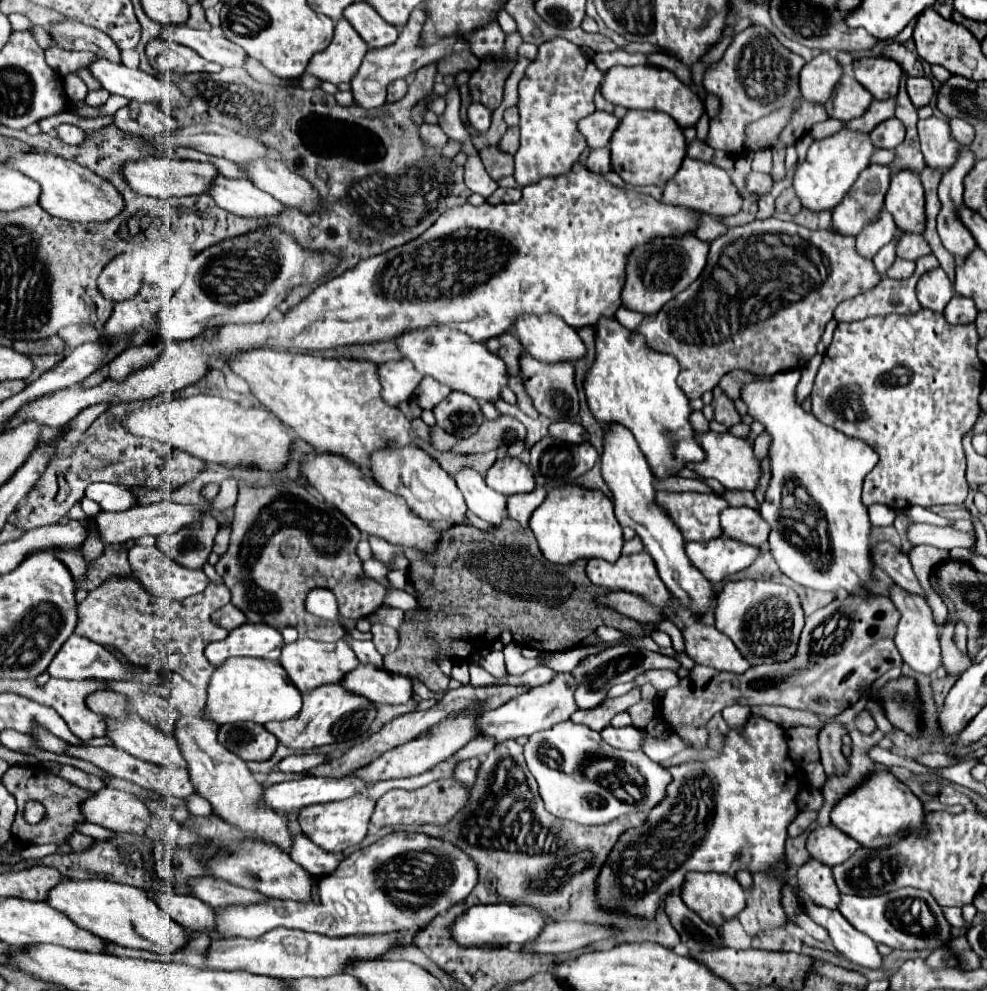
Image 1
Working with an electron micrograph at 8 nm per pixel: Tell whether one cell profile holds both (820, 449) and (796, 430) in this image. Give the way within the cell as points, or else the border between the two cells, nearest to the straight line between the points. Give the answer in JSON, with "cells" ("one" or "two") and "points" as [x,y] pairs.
{"cells":"one","points":[[808,443]]}

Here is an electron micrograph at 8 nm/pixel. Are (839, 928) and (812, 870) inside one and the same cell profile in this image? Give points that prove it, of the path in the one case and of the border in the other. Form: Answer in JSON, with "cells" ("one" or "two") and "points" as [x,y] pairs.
{"cells":"two","points":[[804,898],[808,898],[810,900],[810,903],[813,903],[816,907],[823,907],[826,908],[828,911],[836,911],[836,909],[838,909]]}

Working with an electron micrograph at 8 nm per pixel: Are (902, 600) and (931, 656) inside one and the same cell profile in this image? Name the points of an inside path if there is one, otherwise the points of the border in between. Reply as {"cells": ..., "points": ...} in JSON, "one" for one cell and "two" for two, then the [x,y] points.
{"cells":"one","points":[[916,632]]}

